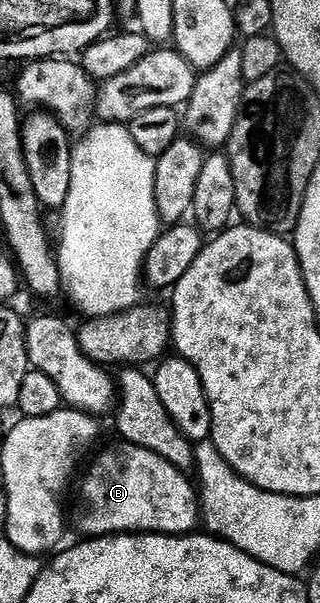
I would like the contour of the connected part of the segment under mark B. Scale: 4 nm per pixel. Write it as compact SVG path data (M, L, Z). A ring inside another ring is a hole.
M118 444L111 446L91 466L83 482L83 498L87 501L87 514L95 525L94 533L104 534L189 534L200 519L197 490L188 475L176 469L161 456L140 446Z

